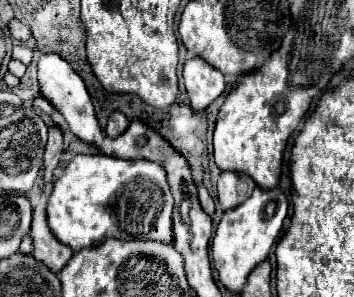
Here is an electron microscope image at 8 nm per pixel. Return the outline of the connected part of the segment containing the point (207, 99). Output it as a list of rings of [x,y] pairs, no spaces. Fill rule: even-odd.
[[[197,56],[185,62],[183,78],[193,110],[205,110],[225,90],[225,76]]]

